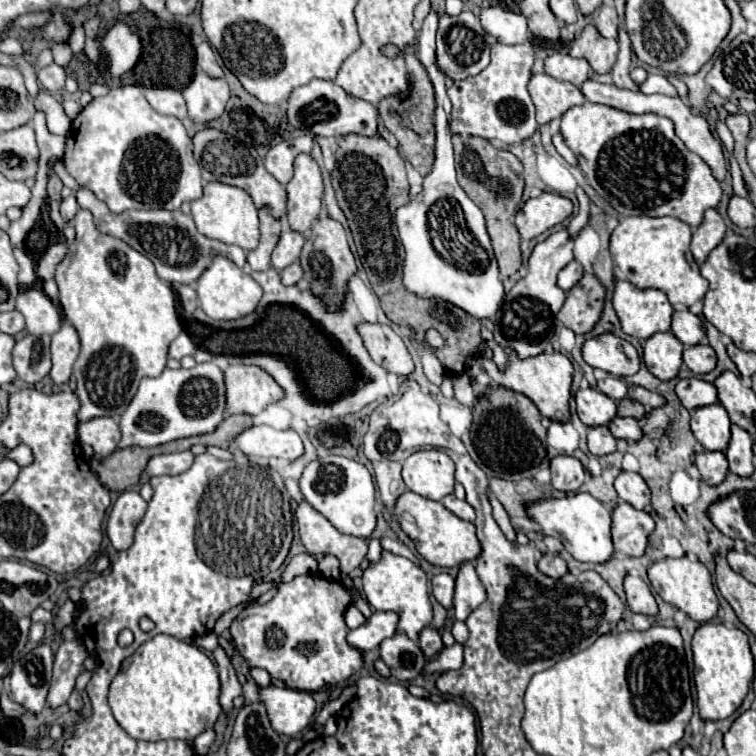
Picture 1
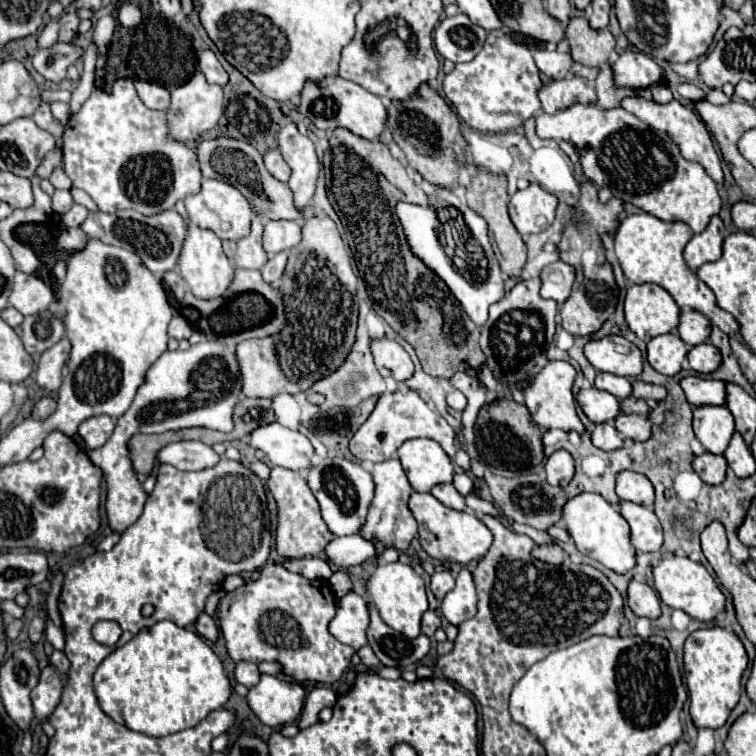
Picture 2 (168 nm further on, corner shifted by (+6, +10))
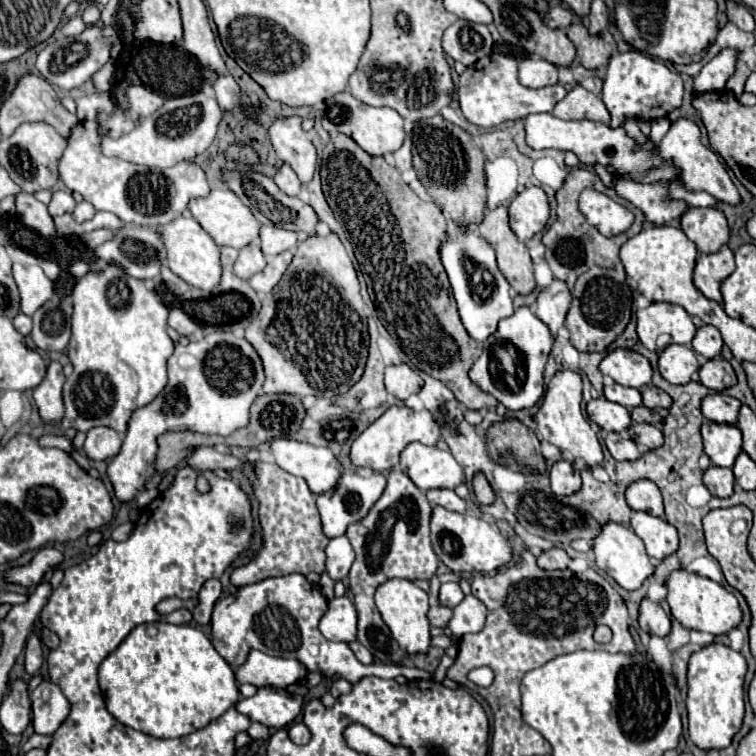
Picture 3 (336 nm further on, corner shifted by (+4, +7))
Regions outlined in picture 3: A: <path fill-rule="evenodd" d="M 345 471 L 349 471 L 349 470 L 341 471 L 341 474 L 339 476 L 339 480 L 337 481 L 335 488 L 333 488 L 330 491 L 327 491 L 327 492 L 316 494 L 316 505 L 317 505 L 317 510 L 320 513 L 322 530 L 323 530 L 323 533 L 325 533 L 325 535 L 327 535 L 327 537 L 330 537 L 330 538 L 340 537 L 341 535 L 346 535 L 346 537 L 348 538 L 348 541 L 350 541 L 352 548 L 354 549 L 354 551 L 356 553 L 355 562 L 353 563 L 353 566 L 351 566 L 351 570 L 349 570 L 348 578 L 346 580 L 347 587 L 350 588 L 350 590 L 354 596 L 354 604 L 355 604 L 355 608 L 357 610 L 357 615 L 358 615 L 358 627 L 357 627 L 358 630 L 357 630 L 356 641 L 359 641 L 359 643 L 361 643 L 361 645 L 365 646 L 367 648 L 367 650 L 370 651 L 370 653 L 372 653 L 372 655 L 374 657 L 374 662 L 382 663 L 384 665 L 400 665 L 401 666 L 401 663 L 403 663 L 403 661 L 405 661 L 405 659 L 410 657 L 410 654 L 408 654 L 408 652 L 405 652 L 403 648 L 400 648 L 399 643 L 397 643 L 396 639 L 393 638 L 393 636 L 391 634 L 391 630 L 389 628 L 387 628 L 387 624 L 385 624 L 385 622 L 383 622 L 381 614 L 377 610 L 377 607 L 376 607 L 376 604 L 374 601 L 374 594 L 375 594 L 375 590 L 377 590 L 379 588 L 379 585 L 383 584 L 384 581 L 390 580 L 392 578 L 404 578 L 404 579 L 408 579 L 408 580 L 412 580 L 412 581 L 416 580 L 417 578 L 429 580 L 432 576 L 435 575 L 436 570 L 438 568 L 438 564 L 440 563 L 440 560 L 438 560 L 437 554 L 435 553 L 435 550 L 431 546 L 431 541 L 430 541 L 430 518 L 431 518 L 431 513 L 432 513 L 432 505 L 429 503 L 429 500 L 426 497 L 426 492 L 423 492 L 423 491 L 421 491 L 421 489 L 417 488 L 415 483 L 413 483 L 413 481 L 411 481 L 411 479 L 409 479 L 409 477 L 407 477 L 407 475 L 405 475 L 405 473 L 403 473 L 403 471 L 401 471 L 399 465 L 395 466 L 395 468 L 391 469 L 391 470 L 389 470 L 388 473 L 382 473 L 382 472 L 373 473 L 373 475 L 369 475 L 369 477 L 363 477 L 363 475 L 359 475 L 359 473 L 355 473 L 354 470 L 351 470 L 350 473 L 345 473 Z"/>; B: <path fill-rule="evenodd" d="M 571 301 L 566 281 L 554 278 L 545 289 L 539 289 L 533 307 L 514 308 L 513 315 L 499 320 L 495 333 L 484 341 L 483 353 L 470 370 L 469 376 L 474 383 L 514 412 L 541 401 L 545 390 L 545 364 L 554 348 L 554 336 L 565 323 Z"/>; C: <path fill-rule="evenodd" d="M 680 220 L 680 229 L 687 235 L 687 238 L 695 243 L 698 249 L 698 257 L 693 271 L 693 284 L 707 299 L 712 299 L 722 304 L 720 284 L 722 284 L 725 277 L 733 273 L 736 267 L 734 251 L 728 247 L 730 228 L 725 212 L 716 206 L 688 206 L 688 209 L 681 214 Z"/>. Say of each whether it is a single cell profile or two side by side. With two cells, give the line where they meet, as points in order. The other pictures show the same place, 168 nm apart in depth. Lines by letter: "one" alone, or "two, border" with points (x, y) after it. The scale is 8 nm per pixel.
A: two, border (386, 473), (386, 482), (380, 496), (360, 520), (352, 522), (346, 528), (345, 534)
B: two, border (533, 307), (534, 314), (547, 325), (554, 335)
C: two, border (727, 244), (724, 244), (715, 252), (701, 252), (698, 254)

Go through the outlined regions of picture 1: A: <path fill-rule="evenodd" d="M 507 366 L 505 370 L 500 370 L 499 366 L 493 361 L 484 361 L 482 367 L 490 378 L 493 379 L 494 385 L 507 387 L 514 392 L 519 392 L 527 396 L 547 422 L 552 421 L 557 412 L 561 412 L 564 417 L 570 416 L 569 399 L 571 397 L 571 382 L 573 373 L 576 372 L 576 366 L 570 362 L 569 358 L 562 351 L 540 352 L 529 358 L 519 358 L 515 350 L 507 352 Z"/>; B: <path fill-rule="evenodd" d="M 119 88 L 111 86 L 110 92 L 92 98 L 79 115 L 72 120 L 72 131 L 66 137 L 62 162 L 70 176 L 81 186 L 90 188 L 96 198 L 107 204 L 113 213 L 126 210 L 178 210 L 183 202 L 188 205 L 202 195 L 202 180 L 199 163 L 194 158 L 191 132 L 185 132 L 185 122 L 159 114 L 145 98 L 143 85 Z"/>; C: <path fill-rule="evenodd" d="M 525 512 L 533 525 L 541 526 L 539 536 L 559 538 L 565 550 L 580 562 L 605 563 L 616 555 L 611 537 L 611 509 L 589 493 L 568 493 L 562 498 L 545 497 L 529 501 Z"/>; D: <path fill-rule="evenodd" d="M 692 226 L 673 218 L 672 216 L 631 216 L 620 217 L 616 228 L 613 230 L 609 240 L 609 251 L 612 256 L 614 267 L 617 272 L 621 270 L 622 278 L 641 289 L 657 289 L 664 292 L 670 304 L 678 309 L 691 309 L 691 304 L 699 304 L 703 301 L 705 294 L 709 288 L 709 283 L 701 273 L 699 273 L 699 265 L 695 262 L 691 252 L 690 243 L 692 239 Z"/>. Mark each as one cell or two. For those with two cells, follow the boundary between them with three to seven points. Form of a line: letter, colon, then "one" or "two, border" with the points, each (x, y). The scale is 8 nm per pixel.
A: one
B: one
C: one
D: one

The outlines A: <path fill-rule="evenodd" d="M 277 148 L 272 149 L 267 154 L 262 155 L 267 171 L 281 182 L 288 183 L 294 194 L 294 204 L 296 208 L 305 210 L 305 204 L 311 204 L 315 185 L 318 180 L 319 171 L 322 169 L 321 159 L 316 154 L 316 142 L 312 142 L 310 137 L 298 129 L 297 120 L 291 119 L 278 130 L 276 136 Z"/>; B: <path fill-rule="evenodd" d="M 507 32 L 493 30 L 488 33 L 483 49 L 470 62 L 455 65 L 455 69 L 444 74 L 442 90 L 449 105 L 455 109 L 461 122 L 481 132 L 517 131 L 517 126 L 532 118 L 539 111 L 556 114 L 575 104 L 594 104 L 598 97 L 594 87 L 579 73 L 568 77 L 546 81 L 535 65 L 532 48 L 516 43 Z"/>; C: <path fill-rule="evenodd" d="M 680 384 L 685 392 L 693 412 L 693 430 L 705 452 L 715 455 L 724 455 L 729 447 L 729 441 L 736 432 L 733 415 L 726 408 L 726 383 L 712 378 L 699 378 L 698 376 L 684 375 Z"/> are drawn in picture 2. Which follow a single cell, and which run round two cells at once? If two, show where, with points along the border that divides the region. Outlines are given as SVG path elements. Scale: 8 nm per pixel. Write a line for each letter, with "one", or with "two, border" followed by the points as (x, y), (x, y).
A: two, border (277, 147), (291, 170), (288, 182)
B: two, border (545, 80), (538, 94), (542, 110)
C: two, border (725, 406), (699, 405), (694, 409)

